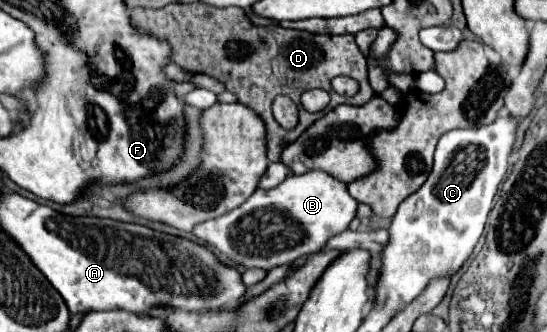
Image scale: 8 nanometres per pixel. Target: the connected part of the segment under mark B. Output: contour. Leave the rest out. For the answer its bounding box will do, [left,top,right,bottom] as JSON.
[192,170,358,270]

